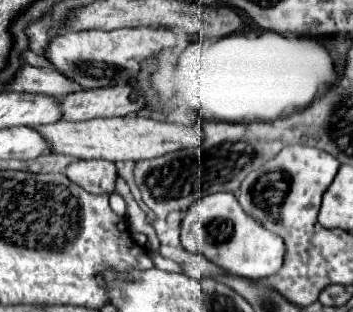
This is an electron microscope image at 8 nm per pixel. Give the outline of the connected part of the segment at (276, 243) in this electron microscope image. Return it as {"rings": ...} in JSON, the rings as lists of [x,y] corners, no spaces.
{"rings":[[[213,193],[195,201],[181,223],[181,245],[191,253],[205,255],[227,273],[245,279],[261,279],[277,273],[285,253],[281,237],[263,229],[263,225],[243,213],[233,193]]]}

